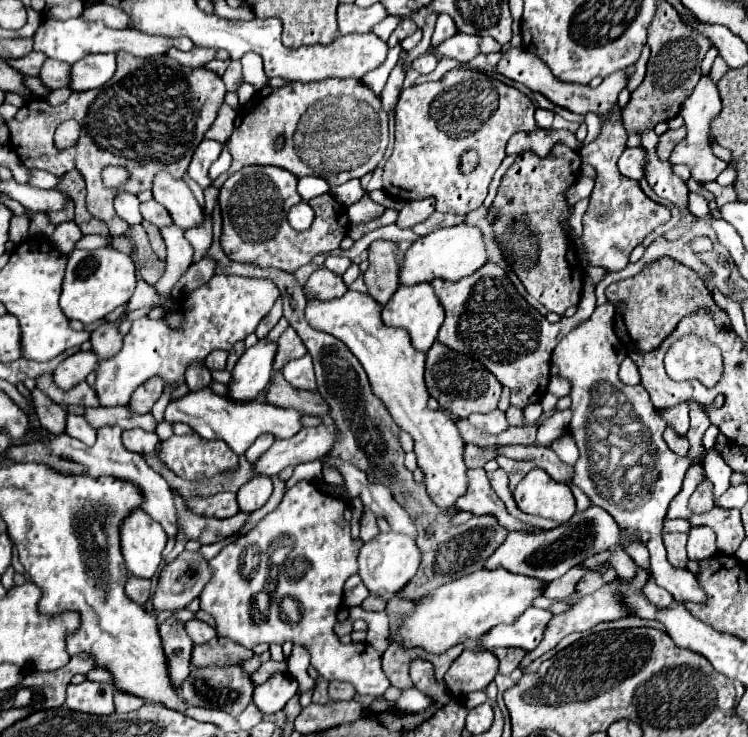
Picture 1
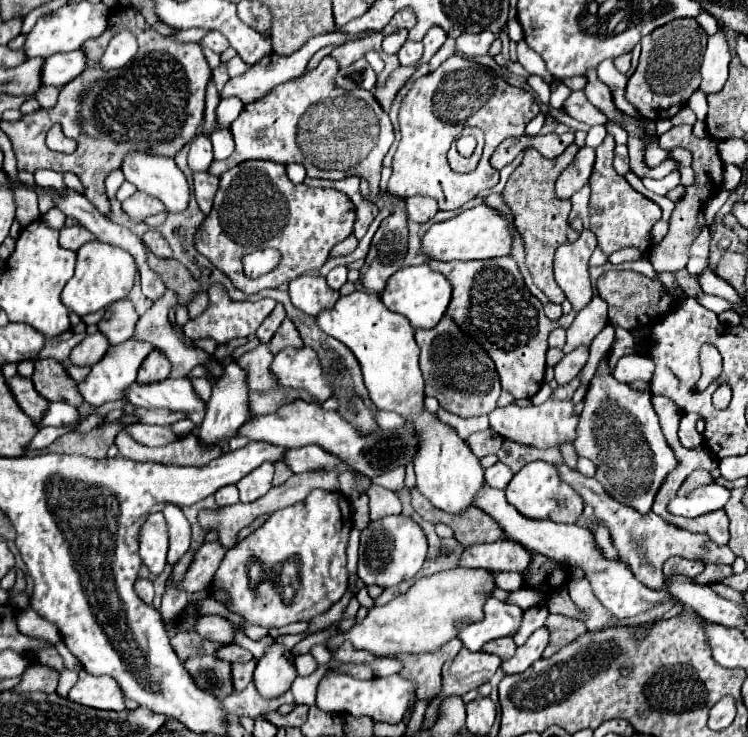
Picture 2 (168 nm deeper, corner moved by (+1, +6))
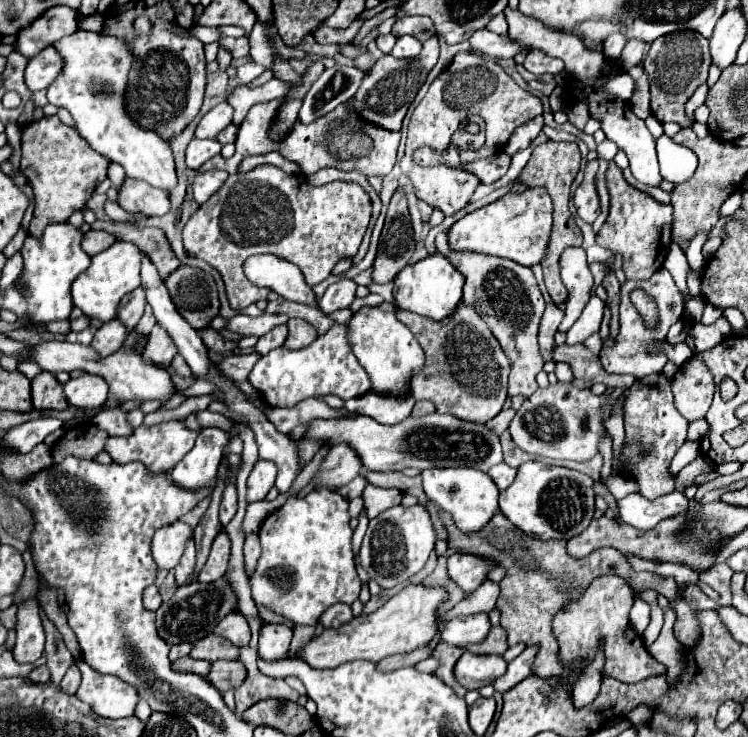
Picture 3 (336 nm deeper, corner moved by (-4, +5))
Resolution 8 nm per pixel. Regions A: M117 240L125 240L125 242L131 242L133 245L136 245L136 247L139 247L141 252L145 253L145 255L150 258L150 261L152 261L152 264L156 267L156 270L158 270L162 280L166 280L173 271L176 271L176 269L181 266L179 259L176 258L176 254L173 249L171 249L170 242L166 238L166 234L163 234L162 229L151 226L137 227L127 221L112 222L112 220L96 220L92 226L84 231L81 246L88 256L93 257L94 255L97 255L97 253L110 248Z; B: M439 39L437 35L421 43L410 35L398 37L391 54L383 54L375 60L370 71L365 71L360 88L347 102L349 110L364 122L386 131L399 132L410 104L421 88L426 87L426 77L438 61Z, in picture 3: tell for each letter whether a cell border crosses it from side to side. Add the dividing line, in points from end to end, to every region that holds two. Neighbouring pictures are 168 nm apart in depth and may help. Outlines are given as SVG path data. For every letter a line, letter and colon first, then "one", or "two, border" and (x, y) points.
A: two, border (90, 227), (106, 230), (116, 240)
B: two, border (423, 43), (419, 51), (412, 57), (399, 58), (391, 53)

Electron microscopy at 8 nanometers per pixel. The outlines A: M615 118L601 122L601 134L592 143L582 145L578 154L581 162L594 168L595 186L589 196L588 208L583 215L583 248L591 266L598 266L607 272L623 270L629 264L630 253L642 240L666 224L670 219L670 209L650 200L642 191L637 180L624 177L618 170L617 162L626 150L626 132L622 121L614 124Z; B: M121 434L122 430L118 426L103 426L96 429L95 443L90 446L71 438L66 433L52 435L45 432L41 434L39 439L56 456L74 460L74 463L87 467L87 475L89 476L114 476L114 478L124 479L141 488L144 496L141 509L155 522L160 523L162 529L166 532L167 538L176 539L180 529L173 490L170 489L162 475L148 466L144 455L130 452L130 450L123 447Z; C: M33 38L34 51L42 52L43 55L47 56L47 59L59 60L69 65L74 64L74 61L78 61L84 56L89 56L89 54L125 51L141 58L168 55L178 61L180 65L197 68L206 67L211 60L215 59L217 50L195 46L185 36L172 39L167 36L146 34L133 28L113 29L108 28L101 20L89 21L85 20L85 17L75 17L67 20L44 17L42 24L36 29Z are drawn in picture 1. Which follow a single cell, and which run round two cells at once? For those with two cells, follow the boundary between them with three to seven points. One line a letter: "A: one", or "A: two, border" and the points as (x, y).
A: one
B: one
C: two, border (193, 46), (187, 50), (173, 47), (167, 54)

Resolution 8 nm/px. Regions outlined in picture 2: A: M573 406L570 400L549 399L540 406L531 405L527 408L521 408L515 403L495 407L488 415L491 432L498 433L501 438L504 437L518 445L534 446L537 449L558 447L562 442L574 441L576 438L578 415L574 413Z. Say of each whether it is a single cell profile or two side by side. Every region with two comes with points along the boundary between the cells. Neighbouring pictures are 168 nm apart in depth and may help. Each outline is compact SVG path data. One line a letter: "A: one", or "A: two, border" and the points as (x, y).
A: one

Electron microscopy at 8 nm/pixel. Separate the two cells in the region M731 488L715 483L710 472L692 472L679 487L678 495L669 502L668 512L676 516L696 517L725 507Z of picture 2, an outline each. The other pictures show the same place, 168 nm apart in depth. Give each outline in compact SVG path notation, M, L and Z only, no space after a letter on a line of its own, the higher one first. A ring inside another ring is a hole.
M699 469L699 471L692 472L691 475L686 478L683 485L679 487L678 495L684 497L691 494L691 492L698 487L713 483L715 483L715 480L710 476L710 472Z
M717 483L698 487L684 497L677 495L669 502L668 512L676 516L696 517L725 507L731 498L731 488Z

